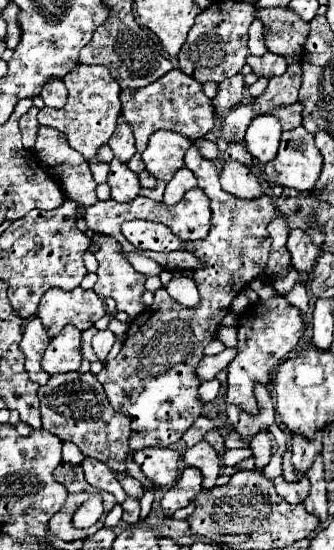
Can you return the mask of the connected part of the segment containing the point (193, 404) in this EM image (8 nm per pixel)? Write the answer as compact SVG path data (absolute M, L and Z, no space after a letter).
M196 146L186 152L186 168L194 172L198 188L202 188L210 198L212 226L206 238L200 242L182 242L166 226L146 220L124 222L122 226L122 234L138 250L188 250L204 264L204 268L198 268L192 276L200 292L200 302L194 308L186 308L172 300L166 290L156 290L154 304L146 308L148 312L130 324L128 336L118 356L106 362L102 372L96 376L104 386L104 392L114 410L122 412L132 422L132 450L140 450L144 446L172 446L196 422L202 412L202 402L198 400L200 382L196 378L196 364L204 356L202 350L214 340L220 320L230 312L234 296L238 296L248 286L248 282L264 272L270 256L272 240L266 226L276 216L272 198L260 194L260 198L242 200L224 192L220 188L218 170L210 160L198 154Z

